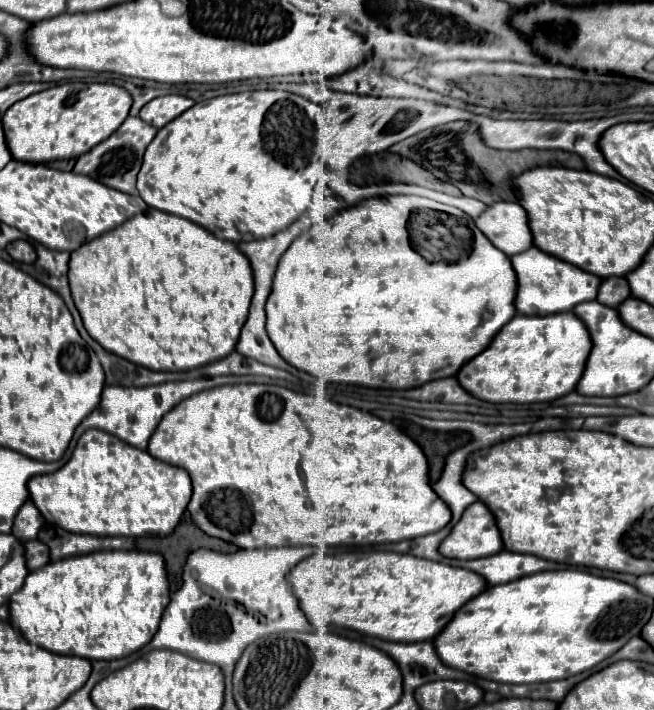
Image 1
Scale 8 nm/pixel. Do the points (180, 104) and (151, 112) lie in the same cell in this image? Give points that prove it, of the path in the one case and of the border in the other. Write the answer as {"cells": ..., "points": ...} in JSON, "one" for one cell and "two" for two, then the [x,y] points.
{"cells":"one","points":[[175,100],[158,112]]}

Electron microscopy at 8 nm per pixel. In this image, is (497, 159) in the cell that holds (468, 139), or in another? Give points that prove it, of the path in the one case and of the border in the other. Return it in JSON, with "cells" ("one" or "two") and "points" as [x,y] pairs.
{"cells":"one","points":[[480,156]]}

